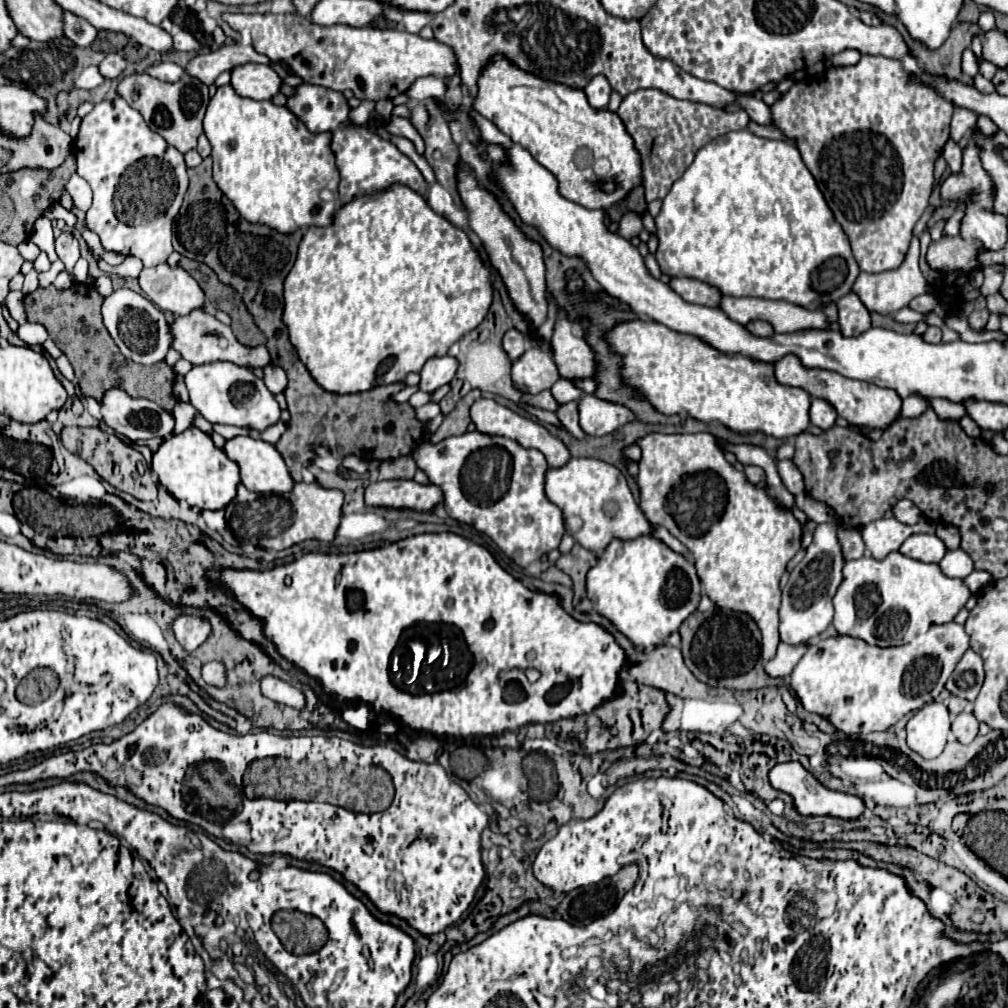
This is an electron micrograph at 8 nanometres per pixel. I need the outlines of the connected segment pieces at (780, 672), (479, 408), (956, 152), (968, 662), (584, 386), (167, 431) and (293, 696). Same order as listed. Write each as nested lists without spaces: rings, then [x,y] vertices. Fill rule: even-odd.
[[[779,643],[777,655],[765,665],[767,675],[789,677],[805,651],[807,651],[807,645],[805,647],[785,647],[785,643]]]
[[[477,399],[477,401],[471,405],[471,421],[475,423],[475,427],[477,427],[479,433],[509,437],[509,439],[517,441],[517,443],[523,445],[523,447],[539,449],[539,451],[545,455],[549,467],[563,467],[563,465],[571,459],[569,449],[565,447],[565,443],[563,443],[559,437],[551,435],[543,425],[539,425],[539,423],[535,423],[535,421],[531,421],[531,419],[527,419],[527,417],[523,417],[523,415],[519,415],[519,413],[515,413],[515,411],[511,411],[511,409],[507,409],[507,407],[503,407],[503,405],[499,405],[499,403],[493,401],[493,399]]]
[[[949,139],[949,141],[945,143],[941,155],[945,157],[945,161],[947,161],[947,165],[951,167],[953,173],[959,173],[959,171],[961,171],[961,149],[959,149],[959,145],[957,145],[955,141]]]
[[[967,649],[965,655],[961,657],[961,661],[957,663],[955,671],[951,673],[945,689],[957,697],[963,697],[967,701],[975,701],[983,679],[985,679],[983,659],[973,649]]]
[[[591,378],[575,379],[572,382],[574,383],[575,386],[582,390],[582,393],[577,402],[580,402],[587,394],[592,394],[597,387],[597,384]]]
[[[111,387],[103,393],[103,397],[101,397],[101,417],[103,417],[105,425],[109,425],[115,433],[123,435],[125,439],[129,439],[133,443],[153,439],[153,437],[167,439],[167,437],[171,437],[173,425],[175,425],[173,415],[163,411],[157,403],[153,403],[149,399],[129,397],[123,389],[117,389],[117,387]]]
[[[267,675],[265,679],[261,679],[261,693],[263,693],[263,697],[267,697],[275,703],[281,703],[281,705],[289,705],[289,707],[297,707],[297,709],[301,709],[305,705],[305,697],[299,689],[291,687],[289,683],[285,683],[273,675]]]

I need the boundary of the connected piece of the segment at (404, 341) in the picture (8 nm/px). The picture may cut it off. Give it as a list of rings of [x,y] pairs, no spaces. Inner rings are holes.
[[[393,185],[393,187],[389,187],[387,191],[381,191],[381,193],[357,197],[351,203],[347,203],[345,207],[337,209],[333,225],[329,225],[329,227],[309,227],[305,231],[305,235],[299,243],[299,255],[295,259],[295,265],[293,265],[293,269],[289,271],[289,275],[285,277],[285,283],[283,283],[283,297],[285,297],[283,323],[289,331],[289,339],[291,339],[293,347],[297,349],[301,363],[307,367],[311,377],[325,391],[339,393],[339,395],[369,391],[369,389],[379,387],[379,385],[399,383],[409,373],[419,373],[427,359],[443,357],[455,341],[459,341],[465,333],[473,331],[485,319],[485,315],[489,311],[489,303],[493,299],[489,275],[491,275],[489,269],[481,263],[479,253],[477,253],[475,245],[471,243],[471,239],[467,237],[465,231],[457,229],[443,215],[437,215],[427,205],[427,201],[421,195],[417,195],[413,189],[409,189],[405,185]]]

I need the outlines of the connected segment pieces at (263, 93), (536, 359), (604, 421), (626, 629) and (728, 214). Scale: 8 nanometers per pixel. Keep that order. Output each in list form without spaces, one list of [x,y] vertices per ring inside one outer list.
[[[245,63],[231,69],[231,87],[237,95],[249,99],[271,99],[279,93],[281,77],[269,65]]]
[[[529,347],[511,369],[513,381],[517,385],[527,387],[529,393],[541,393],[551,389],[553,383],[559,379],[557,365],[553,357],[541,347]]]
[[[587,395],[579,403],[579,425],[587,435],[607,435],[631,421],[633,413],[623,405],[607,403],[593,395]]]
[[[645,535],[629,543],[615,539],[599,557],[597,565],[587,573],[587,597],[593,601],[593,609],[609,619],[617,631],[621,631],[635,647],[657,647],[667,643],[669,635],[679,629],[679,625],[697,609],[701,597],[701,581],[697,577],[695,565],[683,555],[671,551],[663,541]]]
[[[747,129],[731,131],[729,135],[721,135],[721,139],[713,139],[703,149],[699,149],[699,153],[695,155],[695,161],[689,165],[689,169],[683,173],[683,177],[673,183],[673,187],[665,195],[661,211],[655,217],[655,225],[657,225],[657,239],[659,239],[659,247],[657,247],[655,257],[659,255],[661,271],[665,275],[669,275],[669,277],[677,275],[677,277],[699,279],[699,281],[719,289],[721,295],[759,297],[759,299],[773,299],[773,301],[781,299],[781,301],[789,301],[793,305],[817,311],[825,303],[839,301],[843,295],[847,295],[851,291],[857,275],[859,275],[859,265],[857,265],[857,261],[851,255],[849,241],[845,239],[845,233],[843,233],[841,225],[833,219],[833,213],[829,211],[829,207],[827,207],[827,203],[825,203],[825,199],[823,199],[813,175],[805,167],[797,147],[793,147],[787,141],[773,141],[773,139],[757,137],[751,131],[747,131]]]

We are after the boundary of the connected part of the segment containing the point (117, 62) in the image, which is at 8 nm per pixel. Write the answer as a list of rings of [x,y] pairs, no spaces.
[[[109,53],[109,55],[99,63],[99,71],[101,71],[101,75],[103,75],[105,79],[117,79],[117,77],[123,73],[125,65],[127,65],[127,61],[123,59],[121,53]]]

